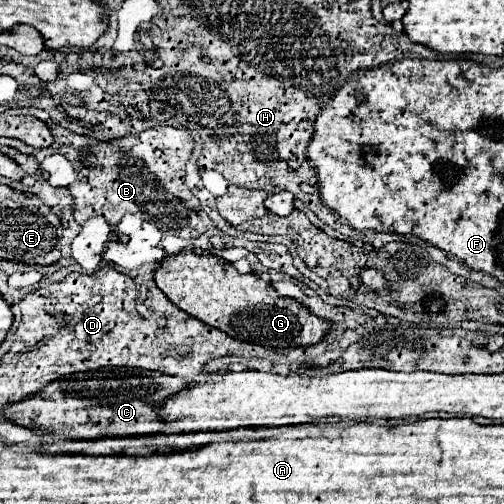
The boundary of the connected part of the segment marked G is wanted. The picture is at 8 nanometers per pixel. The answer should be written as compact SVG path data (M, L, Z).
M181 251L165 255L155 269L155 285L165 297L191 317L221 329L233 339L265 347L307 347L319 343L331 323L315 317L299 301L279 295L255 273L241 275L231 263L211 253Z

